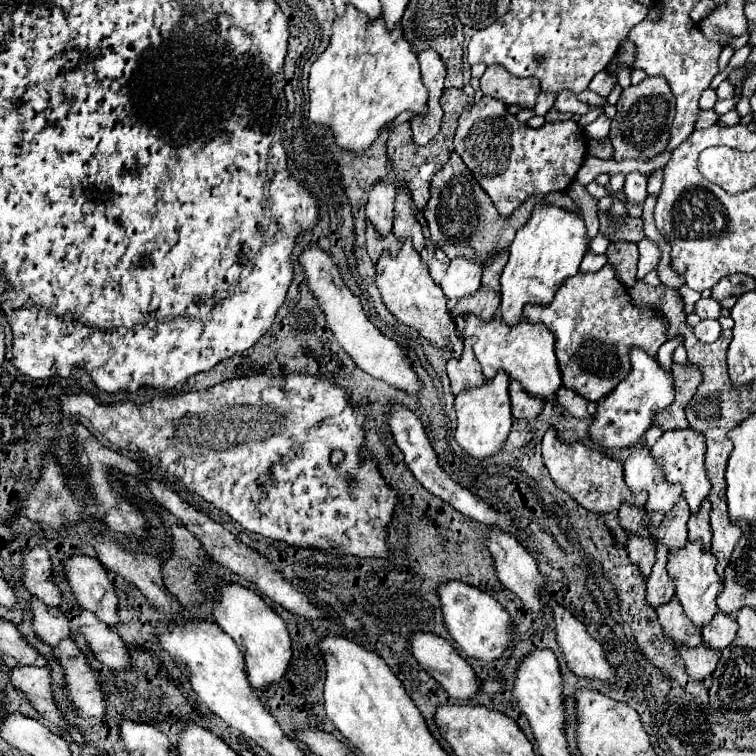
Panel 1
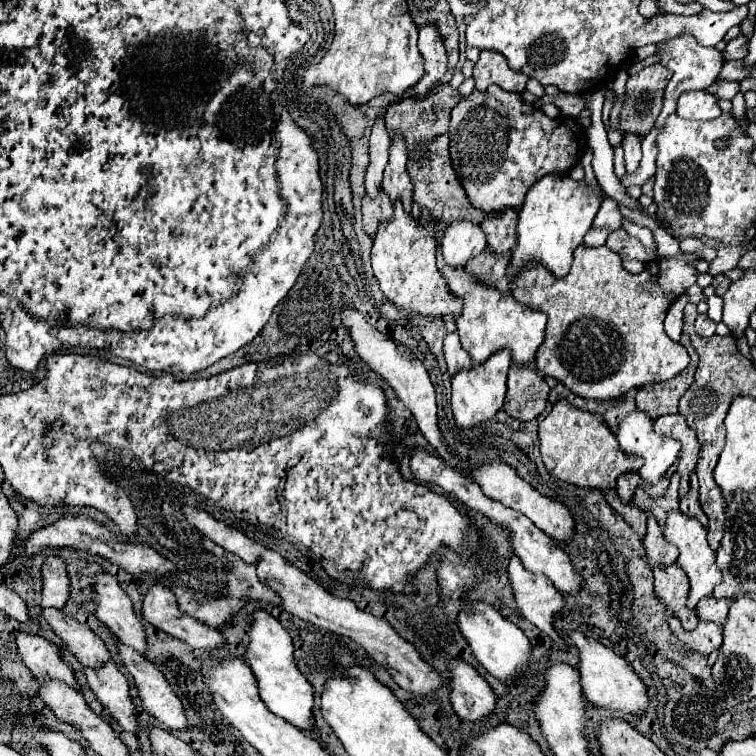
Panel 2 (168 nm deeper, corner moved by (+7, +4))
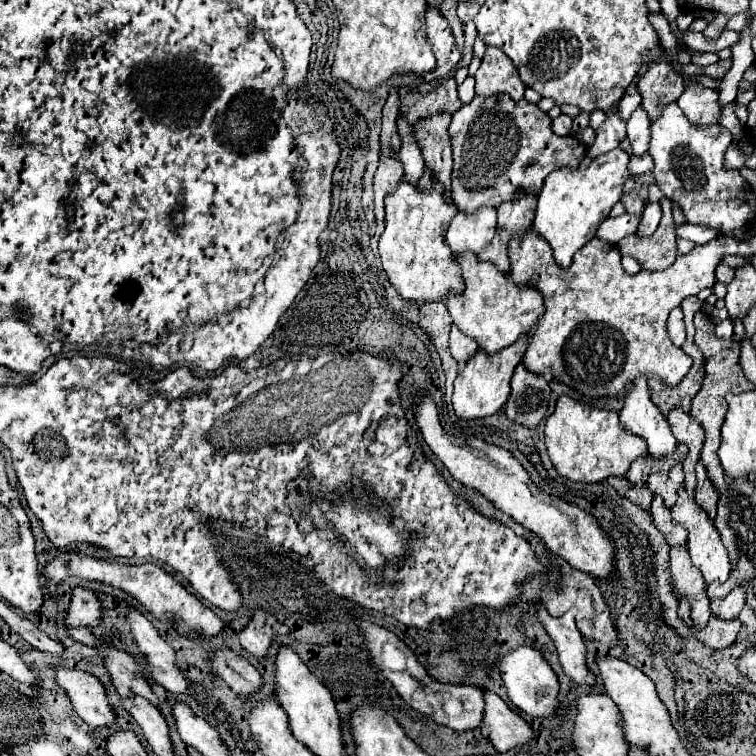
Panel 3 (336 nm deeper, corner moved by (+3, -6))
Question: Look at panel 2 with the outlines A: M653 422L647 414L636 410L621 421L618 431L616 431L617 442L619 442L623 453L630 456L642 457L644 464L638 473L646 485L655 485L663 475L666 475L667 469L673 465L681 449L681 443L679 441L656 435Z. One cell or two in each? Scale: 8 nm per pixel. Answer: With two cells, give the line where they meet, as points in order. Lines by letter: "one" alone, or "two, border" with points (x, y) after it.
A: one

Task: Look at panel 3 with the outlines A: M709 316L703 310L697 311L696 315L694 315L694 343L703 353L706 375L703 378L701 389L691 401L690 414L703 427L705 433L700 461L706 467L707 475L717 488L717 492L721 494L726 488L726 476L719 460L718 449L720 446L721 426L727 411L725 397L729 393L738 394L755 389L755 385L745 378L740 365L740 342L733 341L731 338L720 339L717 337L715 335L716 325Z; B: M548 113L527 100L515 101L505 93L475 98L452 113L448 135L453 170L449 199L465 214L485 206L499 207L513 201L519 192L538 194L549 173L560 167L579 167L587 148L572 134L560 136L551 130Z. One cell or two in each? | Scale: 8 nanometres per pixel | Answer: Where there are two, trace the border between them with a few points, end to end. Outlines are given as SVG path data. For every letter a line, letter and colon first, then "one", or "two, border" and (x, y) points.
A: one
B: one

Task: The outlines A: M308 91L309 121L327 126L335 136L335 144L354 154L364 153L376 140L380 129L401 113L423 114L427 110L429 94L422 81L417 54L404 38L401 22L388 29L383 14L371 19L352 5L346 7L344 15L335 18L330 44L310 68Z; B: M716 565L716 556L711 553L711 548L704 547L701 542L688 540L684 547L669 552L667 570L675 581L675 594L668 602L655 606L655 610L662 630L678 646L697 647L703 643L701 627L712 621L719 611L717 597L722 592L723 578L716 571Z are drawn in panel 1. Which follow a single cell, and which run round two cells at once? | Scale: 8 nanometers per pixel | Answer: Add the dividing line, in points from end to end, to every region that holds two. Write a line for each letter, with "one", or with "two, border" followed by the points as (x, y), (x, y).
A: one
B: two, border (676, 594), (685, 616), (700, 628)

